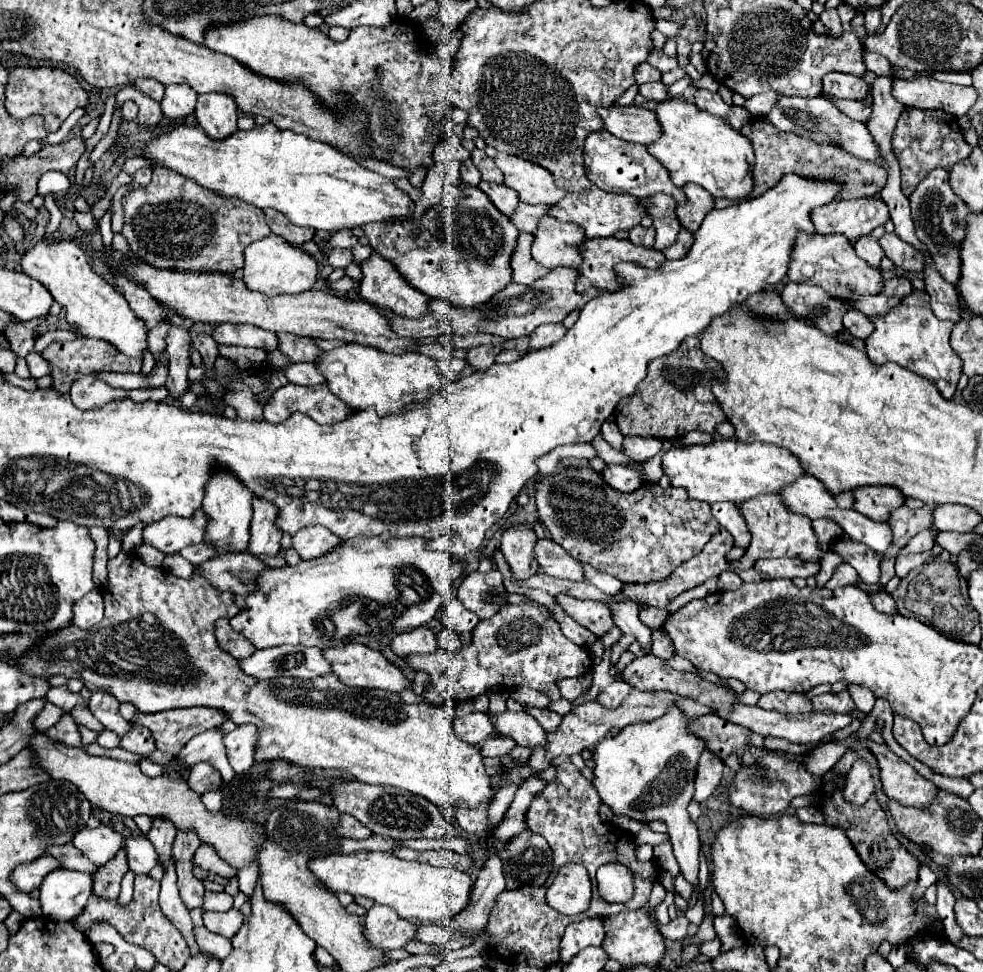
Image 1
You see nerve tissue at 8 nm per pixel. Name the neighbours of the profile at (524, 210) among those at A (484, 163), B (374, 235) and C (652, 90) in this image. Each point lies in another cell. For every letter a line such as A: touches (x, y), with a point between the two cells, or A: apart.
A: apart
B: touches (514, 224)
C: apart

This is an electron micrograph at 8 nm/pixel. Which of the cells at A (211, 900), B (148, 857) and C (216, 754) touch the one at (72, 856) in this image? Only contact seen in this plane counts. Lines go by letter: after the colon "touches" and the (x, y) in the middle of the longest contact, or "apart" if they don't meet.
A: apart
B: apart
C: apart

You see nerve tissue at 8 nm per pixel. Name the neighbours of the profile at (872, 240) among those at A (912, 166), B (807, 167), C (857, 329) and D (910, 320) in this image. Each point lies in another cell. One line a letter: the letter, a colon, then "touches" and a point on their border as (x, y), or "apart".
A: apart
B: apart
C: apart
D: apart

